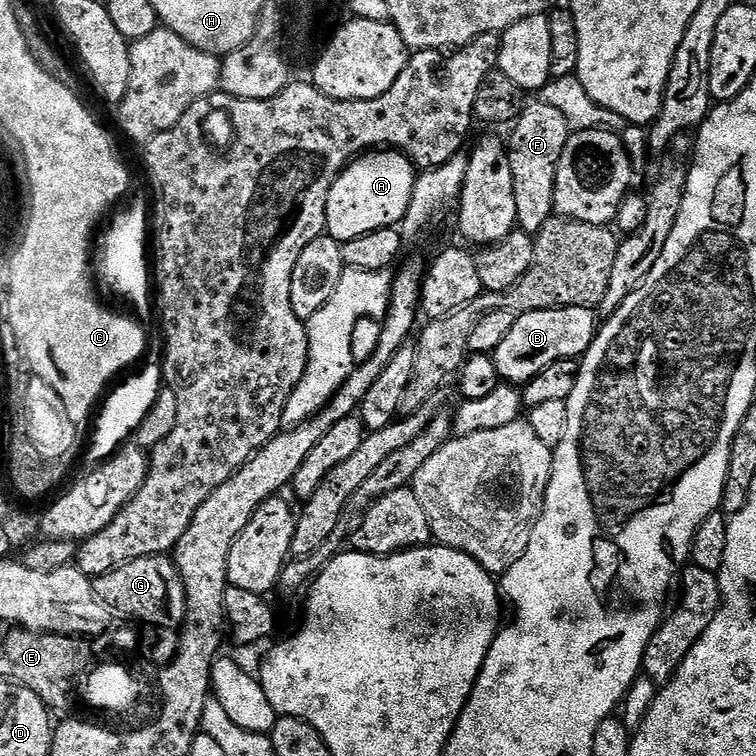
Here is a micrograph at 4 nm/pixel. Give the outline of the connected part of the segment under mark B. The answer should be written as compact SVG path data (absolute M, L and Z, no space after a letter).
M566 306L550 310L534 310L517 315L514 326L497 346L494 359L501 381L513 386L527 386L546 366L559 360L583 357L598 331L598 319L591 307Z

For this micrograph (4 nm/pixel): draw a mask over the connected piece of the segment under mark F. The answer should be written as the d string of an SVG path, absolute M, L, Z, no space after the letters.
M534 100L525 105L523 113L515 121L511 129L512 136L508 138L508 157L510 158L511 173L514 174L515 214L519 229L533 236L540 231L542 226L553 217L555 204L553 194L556 192L557 164L561 160L562 150L572 133L567 116L561 110L550 106L548 103Z

